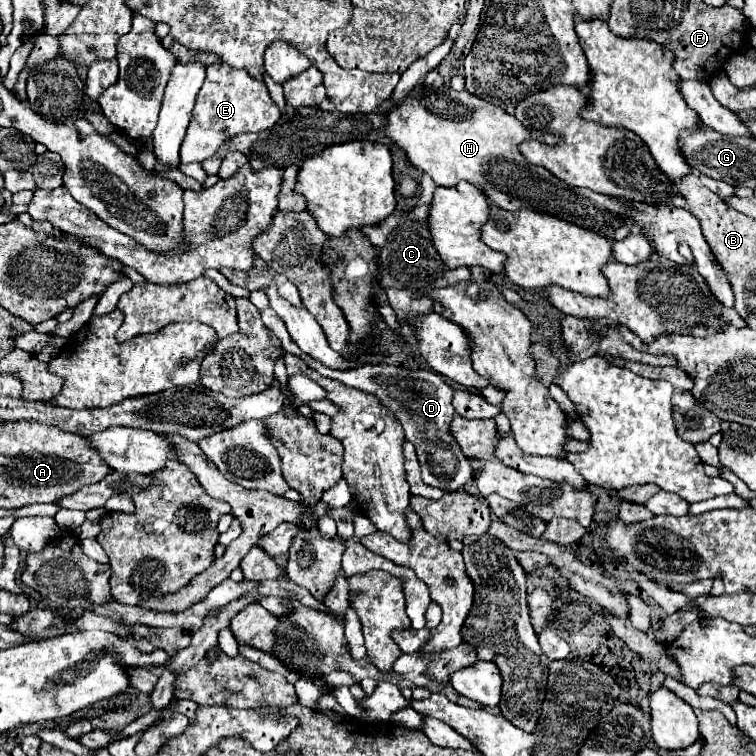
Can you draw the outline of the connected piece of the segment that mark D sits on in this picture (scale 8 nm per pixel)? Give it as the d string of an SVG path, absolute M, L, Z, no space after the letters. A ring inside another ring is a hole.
M271 308L260 310L260 314L264 325L280 339L285 352L302 357L312 369L316 369L324 377L338 379L338 381L346 383L348 387L376 395L398 417L406 439L412 441L418 449L418 459L422 465L422 481L426 485L438 487L448 493L448 491L458 491L472 477L474 471L472 471L470 461L464 457L464 453L456 445L454 437L448 433L448 425L454 415L454 407L452 407L454 389L450 385L446 385L446 381L440 375L436 375L428 369L406 369L406 367L394 367L394 365L366 365L366 367L348 369L348 371L328 369L326 365L320 365L320 361L310 359L300 350L291 339L282 319ZM416 433L422 435L422 441L416 439Z

